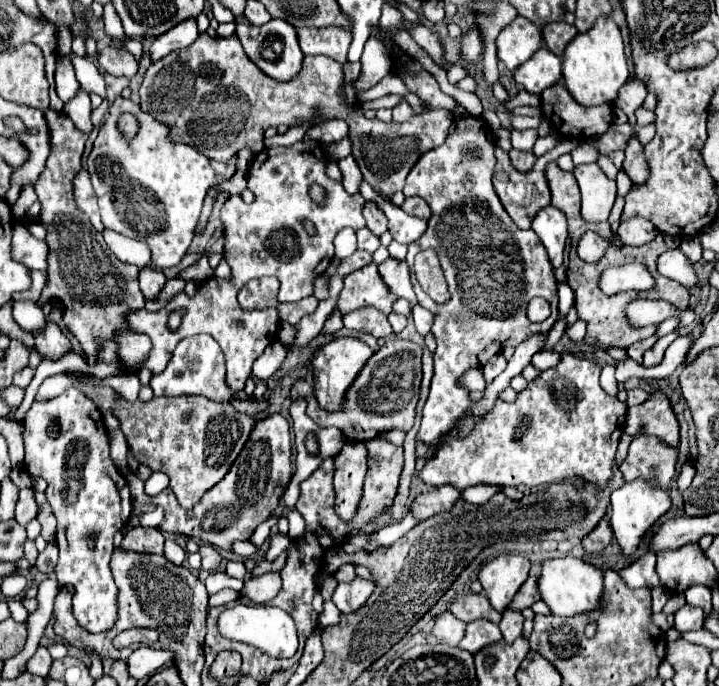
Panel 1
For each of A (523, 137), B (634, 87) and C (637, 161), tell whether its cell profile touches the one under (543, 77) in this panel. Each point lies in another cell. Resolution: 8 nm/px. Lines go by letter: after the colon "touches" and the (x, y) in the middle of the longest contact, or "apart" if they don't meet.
A: apart
B: apart
C: apart

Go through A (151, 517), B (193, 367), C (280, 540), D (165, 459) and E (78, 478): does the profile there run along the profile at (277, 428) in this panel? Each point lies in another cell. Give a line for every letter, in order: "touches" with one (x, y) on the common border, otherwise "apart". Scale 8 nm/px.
A: touches (163, 514)
B: apart
C: apart
D: touches (215, 483)
E: touches (129, 490)

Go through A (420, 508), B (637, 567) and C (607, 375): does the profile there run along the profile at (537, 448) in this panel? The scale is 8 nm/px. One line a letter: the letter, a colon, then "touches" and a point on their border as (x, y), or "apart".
A: touches (448, 484)
B: apart
C: touches (602, 387)

